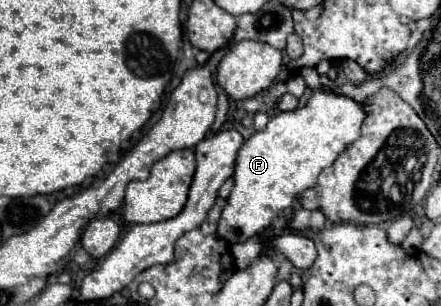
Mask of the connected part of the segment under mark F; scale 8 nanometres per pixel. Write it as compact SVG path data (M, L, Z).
M313 91L301 109L281 111L271 117L267 127L245 139L237 153L235 185L227 197L215 235L223 237L229 245L245 243L259 235L259 231L293 203L295 195L313 187L319 173L361 135L363 119L363 103L325 91Z

